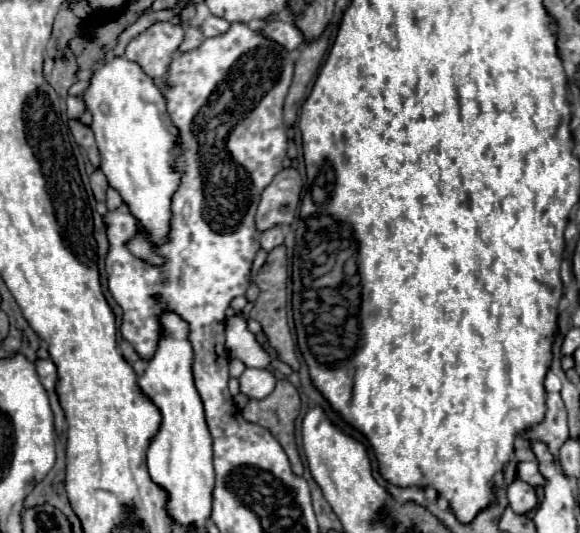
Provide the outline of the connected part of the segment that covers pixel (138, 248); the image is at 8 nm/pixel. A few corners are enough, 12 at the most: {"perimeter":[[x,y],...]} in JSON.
{"perimeter":[[133,238],[127,246],[137,258],[149,264],[163,264],[143,238]]}

